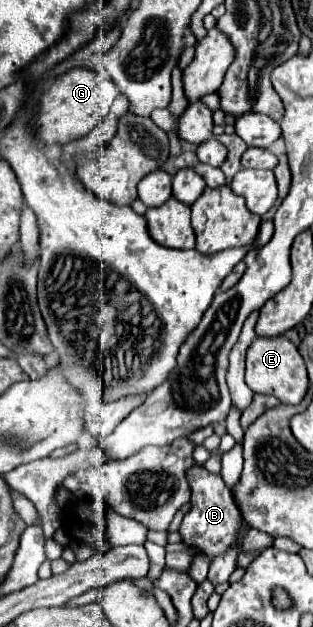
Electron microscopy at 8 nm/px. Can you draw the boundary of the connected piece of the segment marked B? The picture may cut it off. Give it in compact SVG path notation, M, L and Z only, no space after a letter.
M195 466L189 470L189 484L191 484L191 512L183 518L181 524L181 536L183 544L187 546L199 546L203 552L211 558L217 554L223 554L229 550L229 546L235 542L239 526L241 526L241 514L237 504L233 502L233 496L229 488L225 486L223 478L219 474L207 472L203 466Z

